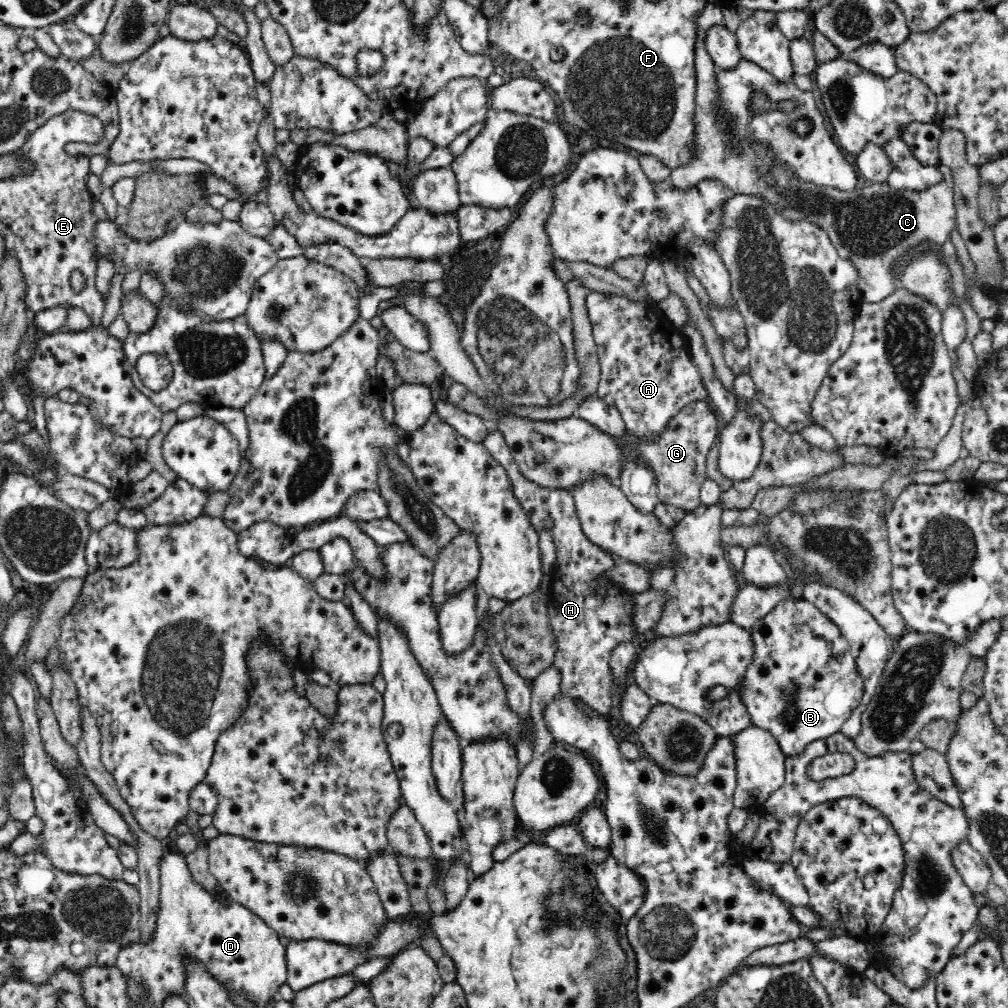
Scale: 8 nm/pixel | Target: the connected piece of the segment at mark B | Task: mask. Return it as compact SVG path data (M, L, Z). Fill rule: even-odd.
M804 598L779 600L766 616L759 618L750 629L751 659L743 670L740 684L733 688L747 708L752 724L767 730L784 755L800 756L806 746L840 732L842 724L860 704L864 694L864 677L858 671L848 639L840 627L824 615L817 605Z

